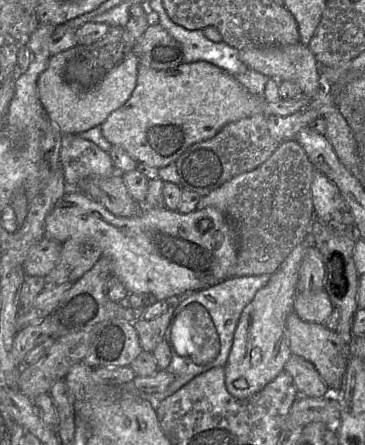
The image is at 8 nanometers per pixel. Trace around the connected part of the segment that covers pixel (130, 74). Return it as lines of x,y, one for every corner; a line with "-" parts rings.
74,47
51,55
47,68
37,80
37,93
48,118
62,134
80,134
100,126
111,112
120,108
131,96
137,84
138,58
133,52
110,70
99,82
87,89
78,89
64,79
66,63
76,54

